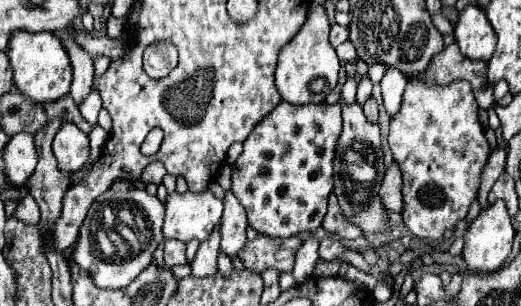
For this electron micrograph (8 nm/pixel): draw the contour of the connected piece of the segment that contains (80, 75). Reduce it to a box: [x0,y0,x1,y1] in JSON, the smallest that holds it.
[61,34,93,104]

